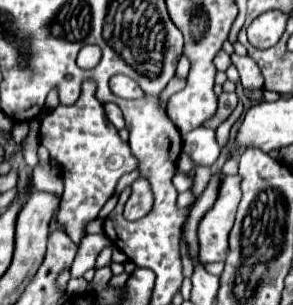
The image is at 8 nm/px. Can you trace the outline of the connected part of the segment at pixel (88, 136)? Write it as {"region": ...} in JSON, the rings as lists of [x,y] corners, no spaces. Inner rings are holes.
{"region":[[[83,81],[81,97],[75,105],[57,105],[41,119],[41,145],[49,151],[51,159],[59,163],[61,177],[65,181],[65,193],[57,207],[57,225],[69,233],[75,245],[87,235],[85,227],[89,221],[97,219],[99,211],[107,203],[107,199],[115,193],[117,181],[137,169],[137,159],[133,157],[129,143],[121,141],[115,127],[105,119],[103,105],[95,99],[95,81]],[[97,133],[101,135],[101,149],[97,141]]]}

